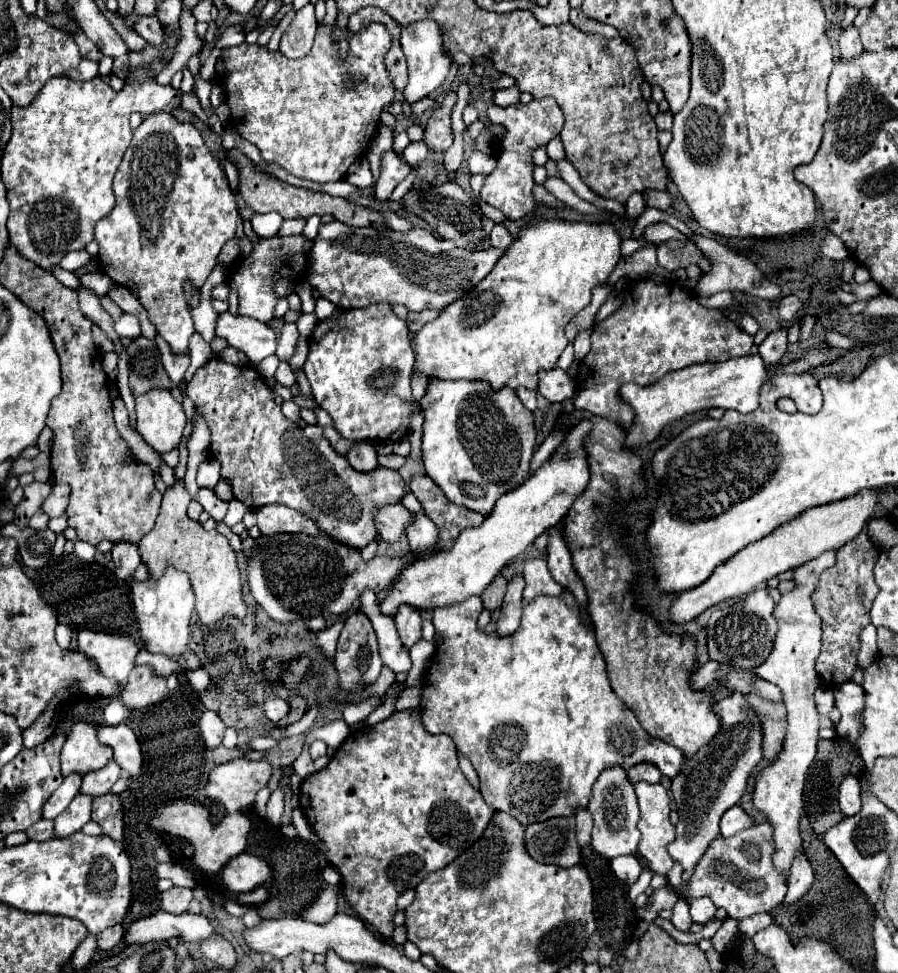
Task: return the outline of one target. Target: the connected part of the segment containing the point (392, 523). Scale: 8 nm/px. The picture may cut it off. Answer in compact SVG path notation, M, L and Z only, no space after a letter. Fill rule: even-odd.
M402 504L382 506L374 514L376 530L382 536L382 540L386 540L386 542L400 540L400 536L406 534L406 528L412 524L412 520L414 520L414 514L410 510L406 510Z

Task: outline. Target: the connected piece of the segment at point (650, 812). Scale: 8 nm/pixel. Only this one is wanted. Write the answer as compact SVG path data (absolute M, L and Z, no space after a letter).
M638 782L636 784L636 796L638 796L638 804L640 804L640 820L638 820L638 830L640 830L640 842L638 842L638 854L642 856L642 860L646 862L646 866L660 874L660 876L668 876L670 868L672 868L672 858L666 852L666 846L674 840L676 836L676 828L672 826L668 814L670 814L670 798L668 792L662 784L646 784L646 782Z

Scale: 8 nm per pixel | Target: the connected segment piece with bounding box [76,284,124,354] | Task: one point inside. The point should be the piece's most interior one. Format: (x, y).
(90, 306)

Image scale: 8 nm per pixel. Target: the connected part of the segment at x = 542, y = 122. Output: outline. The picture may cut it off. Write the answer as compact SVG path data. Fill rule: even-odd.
M544 98L544 100L532 100L530 104L516 104L508 108L492 104L488 108L488 118L492 120L492 124L506 126L508 132L506 138L500 142L502 150L498 152L498 166L490 176L486 176L480 194L486 204L502 210L506 218L520 220L528 212L536 210L536 202L532 198L532 186L534 186L532 150L538 146L546 146L554 136L560 134L564 116L552 98Z

